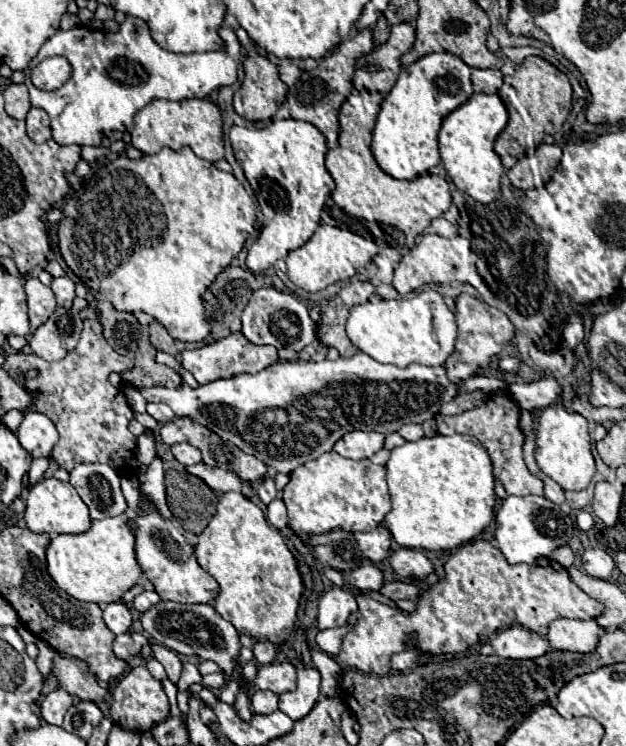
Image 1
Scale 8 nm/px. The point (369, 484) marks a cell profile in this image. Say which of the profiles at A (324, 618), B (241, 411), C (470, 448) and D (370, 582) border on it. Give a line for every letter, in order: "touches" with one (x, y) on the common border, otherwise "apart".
A: apart
B: touches (309, 461)
C: touches (388, 493)
D: apart

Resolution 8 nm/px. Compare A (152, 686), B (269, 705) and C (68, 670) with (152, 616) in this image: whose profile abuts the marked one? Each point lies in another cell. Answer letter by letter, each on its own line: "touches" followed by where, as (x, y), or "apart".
A: apart
B: touches (250, 703)
C: apart

